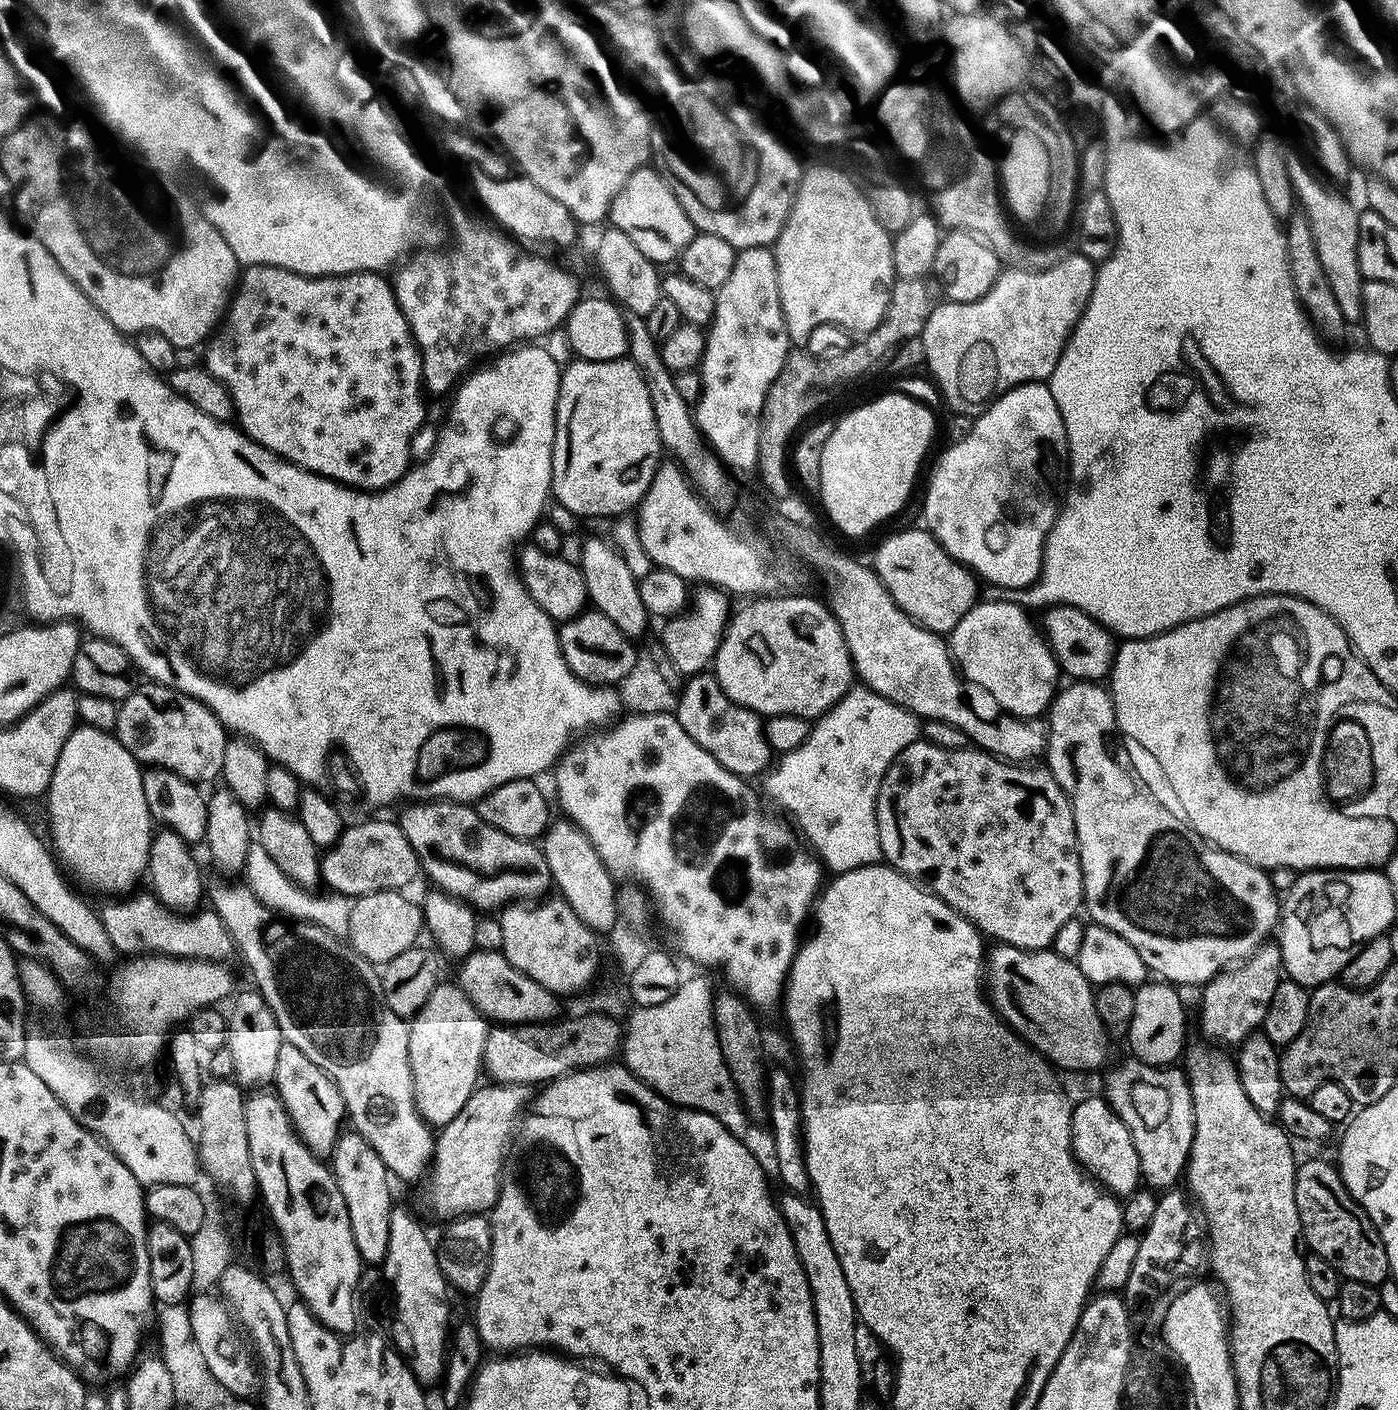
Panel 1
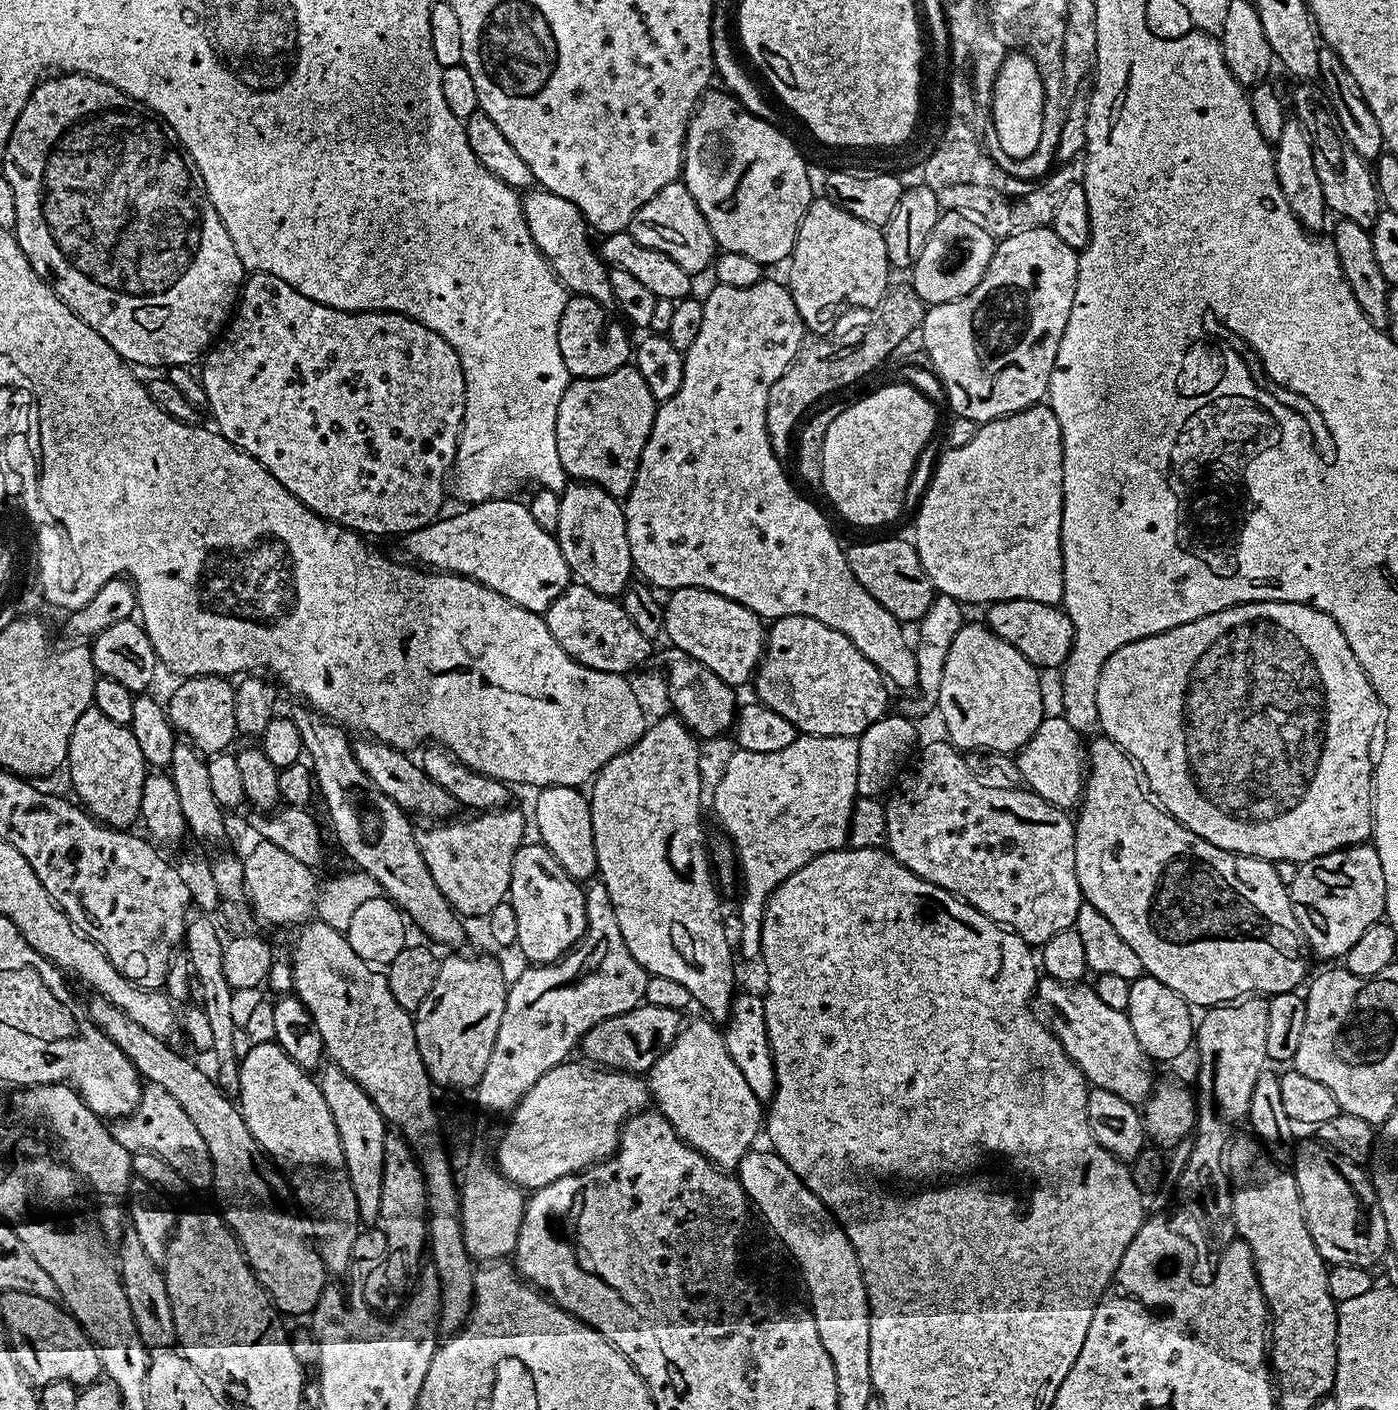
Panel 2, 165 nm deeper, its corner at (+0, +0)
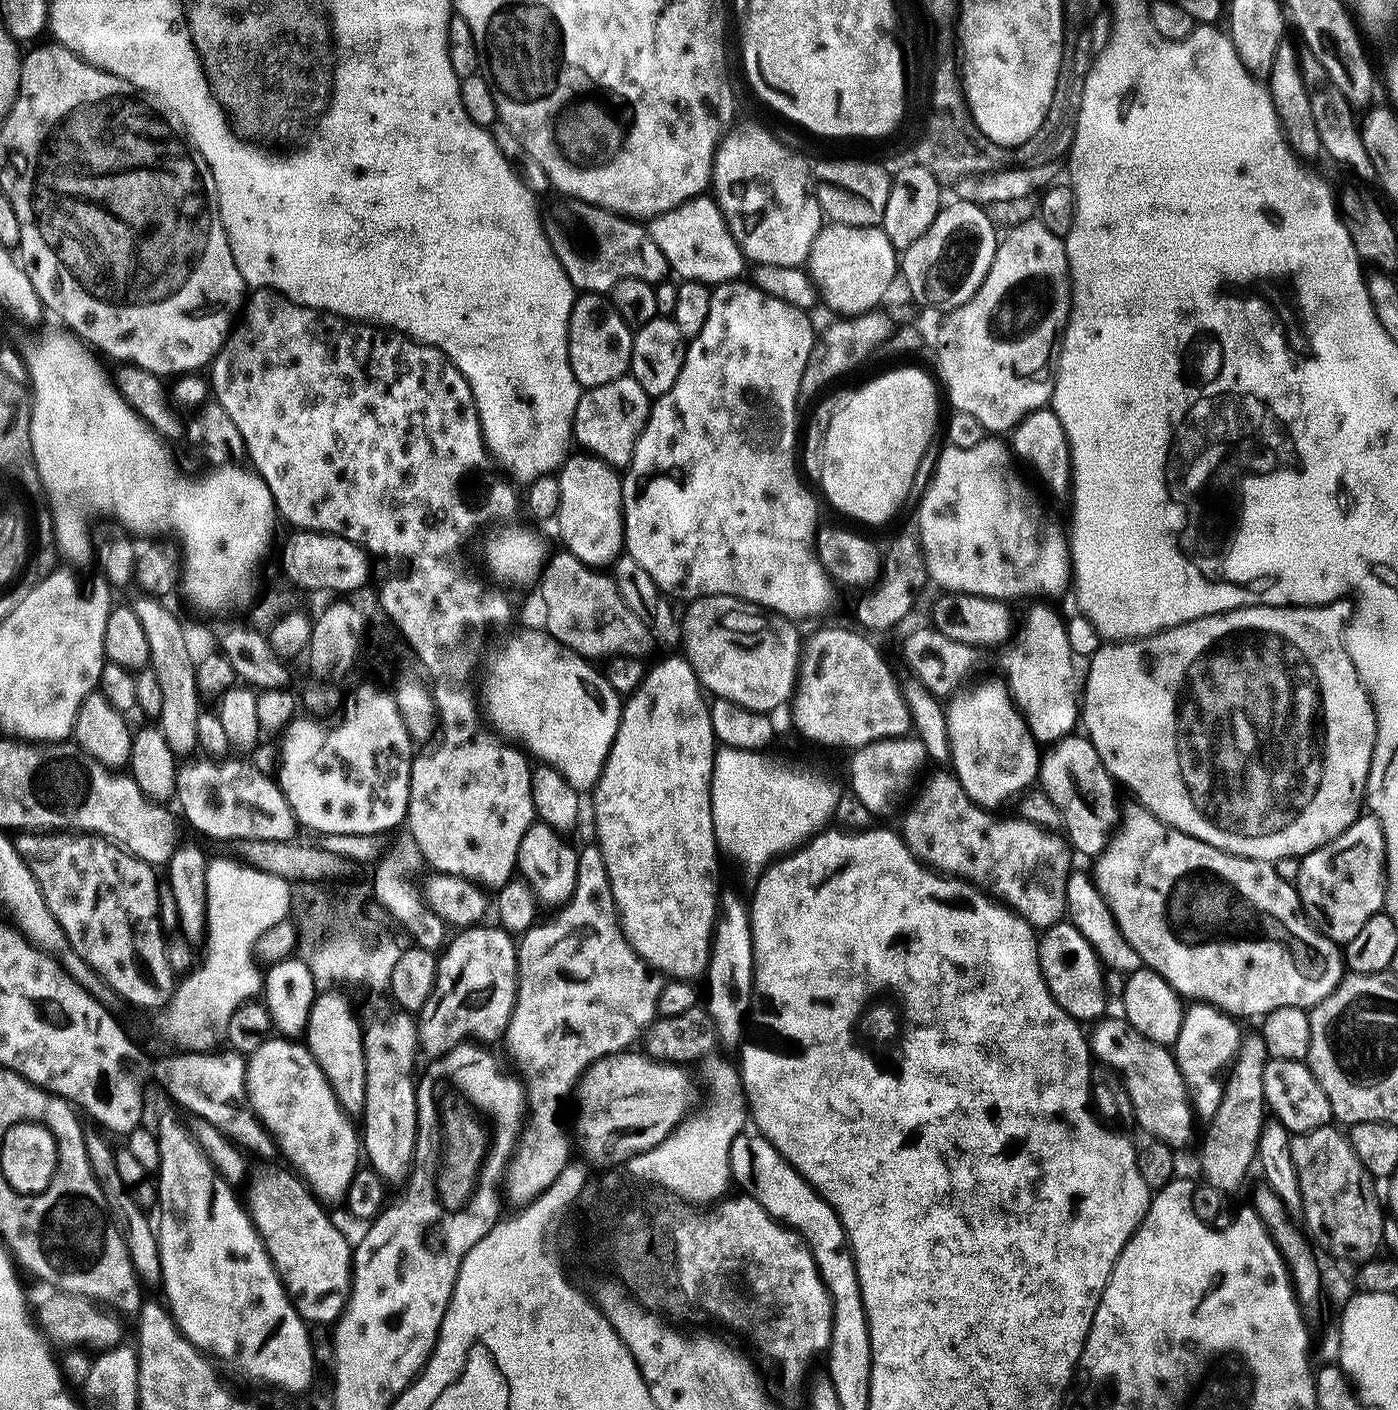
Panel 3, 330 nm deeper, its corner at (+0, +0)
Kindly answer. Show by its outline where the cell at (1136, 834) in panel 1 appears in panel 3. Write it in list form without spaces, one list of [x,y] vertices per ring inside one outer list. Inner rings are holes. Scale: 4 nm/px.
[[[1125,811],[1122,816],[1122,829],[1111,841],[1107,851],[1095,859],[1094,864],[1096,864],[1096,872],[1094,871],[1096,888],[1102,894],[1104,901],[1110,906],[1126,942],[1130,942],[1130,946],[1134,946],[1134,950],[1138,950],[1141,965],[1151,968],[1172,989],[1180,993],[1181,997],[1191,998],[1193,1001],[1205,1004],[1213,1004],[1215,1008],[1236,1018],[1241,1018],[1240,1016],[1263,1018],[1267,1012],[1273,1012],[1286,1006],[1305,1010],[1315,1008],[1318,1002],[1322,1002],[1340,985],[1340,981],[1346,975],[1341,945],[1335,944],[1328,936],[1323,936],[1317,930],[1316,925],[1304,915],[1304,907],[1300,905],[1300,896],[1296,893],[1293,882],[1284,881],[1280,878],[1275,873],[1275,866],[1272,862],[1235,856],[1222,851],[1221,848],[1210,846],[1190,834],[1180,832],[1176,828],[1169,828],[1167,824],[1156,817],[1144,815],[1143,812]]]

